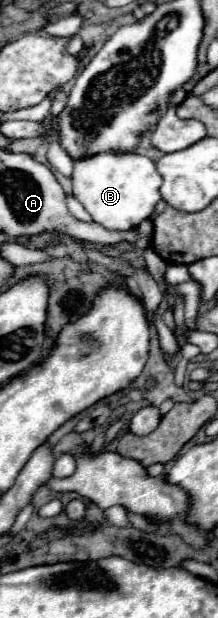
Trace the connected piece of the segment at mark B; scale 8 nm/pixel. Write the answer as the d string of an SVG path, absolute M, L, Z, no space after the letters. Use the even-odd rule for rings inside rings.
M98 152L96 156L82 156L72 162L74 198L90 212L94 222L106 230L134 230L142 220L150 218L156 204L162 200L162 176L156 172L156 164L148 156L138 152Z

